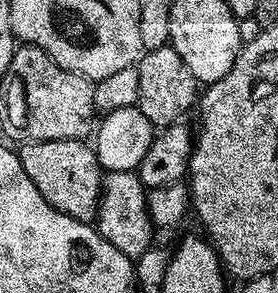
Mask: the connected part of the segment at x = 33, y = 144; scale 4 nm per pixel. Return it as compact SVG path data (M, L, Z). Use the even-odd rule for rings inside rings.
M51 140L24 142L18 148L22 170L30 174L30 182L38 186L38 194L62 214L75 220L92 222L100 208L100 190L105 173L91 143L82 140Z

